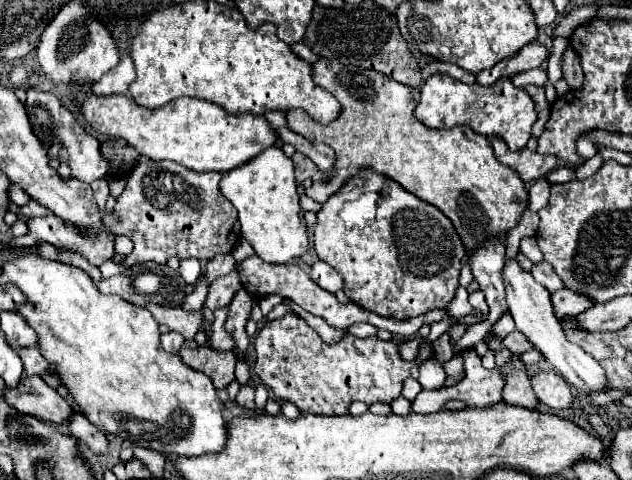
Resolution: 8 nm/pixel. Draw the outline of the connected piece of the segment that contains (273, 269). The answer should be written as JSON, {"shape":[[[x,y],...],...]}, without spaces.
{"shape":[[[249,256],[245,258],[241,264],[237,264],[237,272],[241,276],[241,284],[245,290],[249,290],[253,296],[257,298],[263,298],[263,296],[269,296],[269,294],[279,294],[279,296],[285,296],[285,298],[291,298],[295,300],[303,310],[315,314],[315,316],[321,316],[329,326],[337,328],[337,330],[343,330],[347,332],[351,324],[355,322],[369,322],[373,324],[375,328],[381,328],[381,330],[389,330],[391,334],[395,336],[401,336],[401,338],[411,338],[419,332],[421,326],[425,324],[433,324],[433,322],[439,322],[439,320],[445,320],[449,316],[447,308],[437,308],[433,312],[427,312],[425,316],[417,316],[417,318],[409,318],[409,320],[397,320],[397,318],[383,318],[383,316],[377,316],[353,302],[349,304],[339,304],[335,300],[335,294],[323,290],[323,288],[317,288],[317,284],[313,284],[313,280],[309,278],[309,274],[305,270],[301,270],[299,266],[295,264],[269,264],[269,262],[263,262],[259,256]]]}

